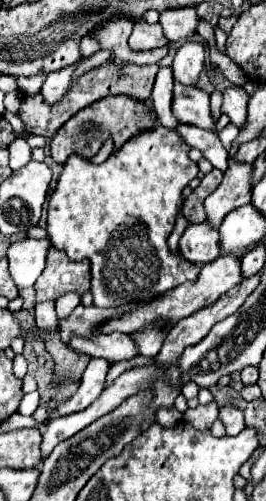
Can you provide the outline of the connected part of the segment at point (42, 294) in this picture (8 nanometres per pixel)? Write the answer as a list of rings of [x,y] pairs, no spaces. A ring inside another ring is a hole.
[[[51,246],[43,274],[35,282],[35,302],[53,302],[61,294],[77,292],[83,296],[91,288],[91,264],[89,260],[73,262],[69,256]]]

